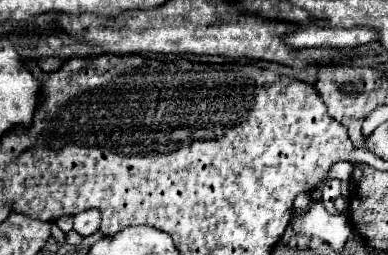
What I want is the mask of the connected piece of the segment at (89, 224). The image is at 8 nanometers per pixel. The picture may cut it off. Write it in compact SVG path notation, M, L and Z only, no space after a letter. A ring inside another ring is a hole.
M88 209L78 215L74 215L74 231L82 237L88 237L96 233L100 227L100 211L98 209Z

